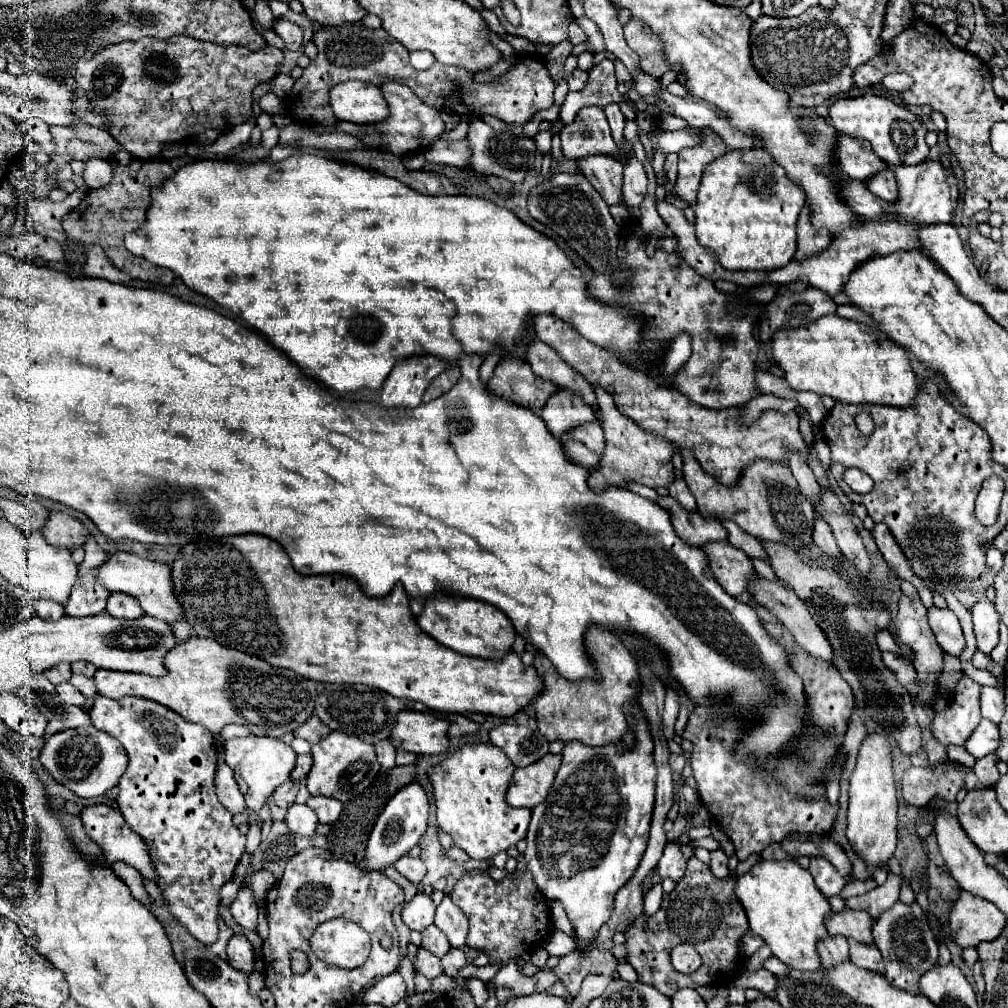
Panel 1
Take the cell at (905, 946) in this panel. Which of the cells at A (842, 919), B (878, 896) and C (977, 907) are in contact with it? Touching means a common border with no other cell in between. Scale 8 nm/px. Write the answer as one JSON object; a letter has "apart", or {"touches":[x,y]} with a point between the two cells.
{"A":{"touches":[871,932]},"B":{"touches":[885,910]},"C":"apart"}

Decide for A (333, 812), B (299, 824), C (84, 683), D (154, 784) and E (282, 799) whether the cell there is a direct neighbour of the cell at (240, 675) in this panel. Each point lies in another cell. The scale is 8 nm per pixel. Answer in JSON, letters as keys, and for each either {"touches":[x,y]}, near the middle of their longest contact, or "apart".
{"A":"apart","B":"apart","C":{"touches":[96,685]},"D":{"touches":[161,705]},"E":"apart"}

